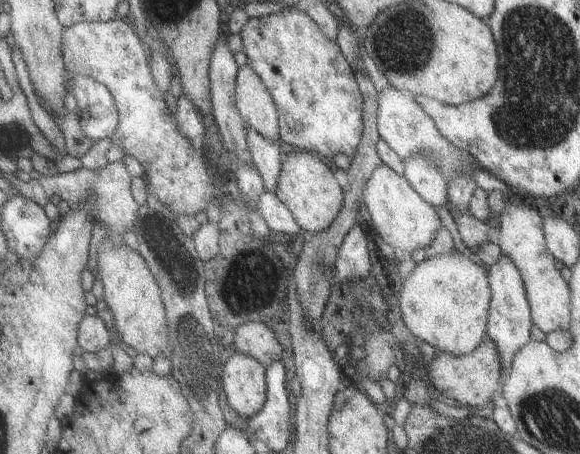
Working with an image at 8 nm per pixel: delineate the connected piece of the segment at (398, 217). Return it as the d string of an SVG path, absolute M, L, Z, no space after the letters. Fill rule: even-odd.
M380 163L367 180L362 191L363 205L368 209L370 220L377 233L396 252L415 252L432 243L442 226L441 219L432 205L429 205L410 185L387 165Z

